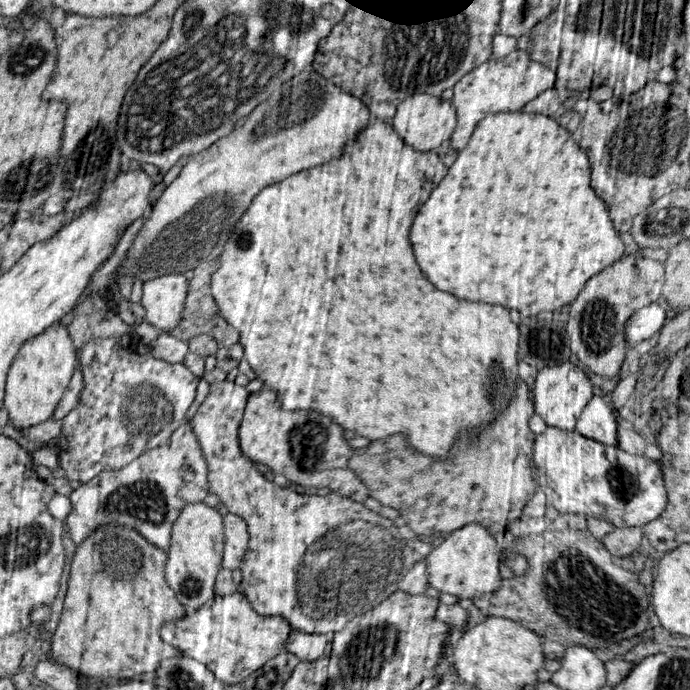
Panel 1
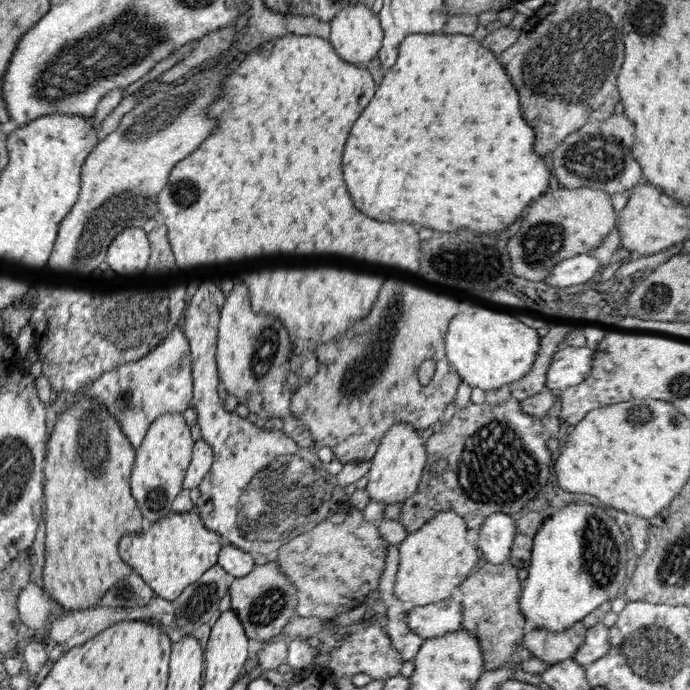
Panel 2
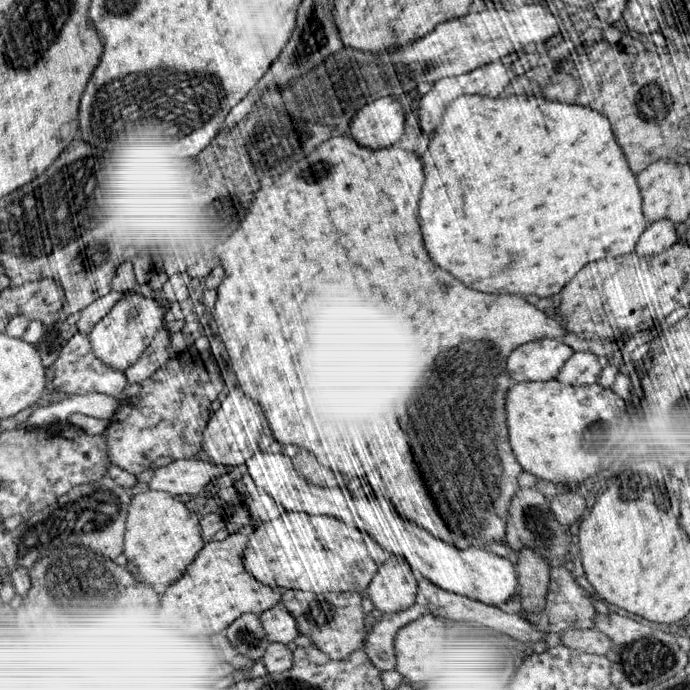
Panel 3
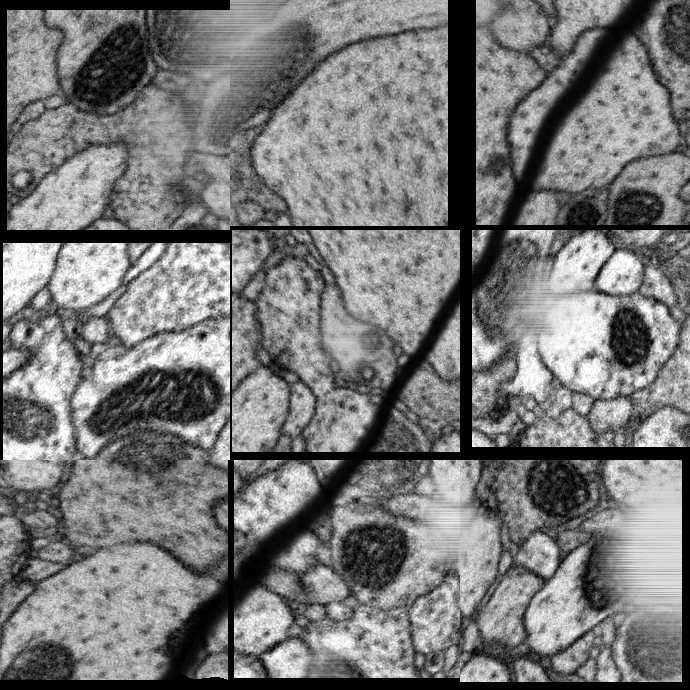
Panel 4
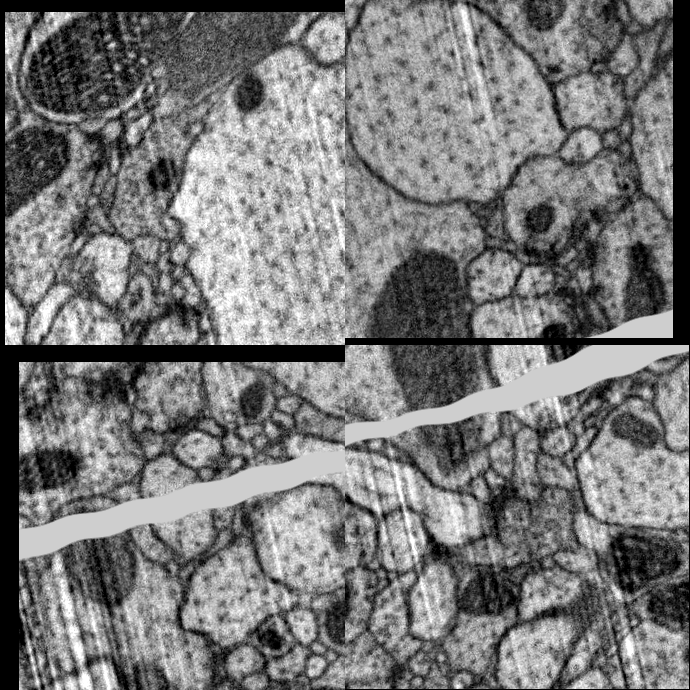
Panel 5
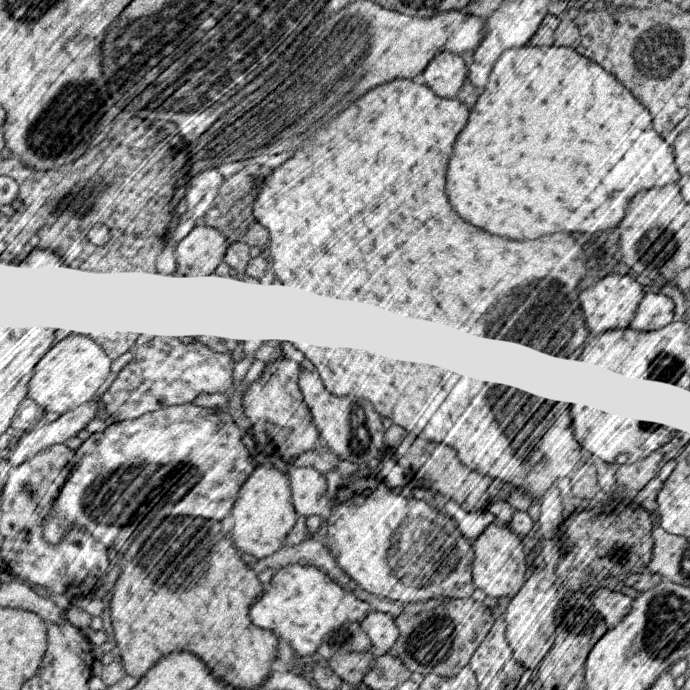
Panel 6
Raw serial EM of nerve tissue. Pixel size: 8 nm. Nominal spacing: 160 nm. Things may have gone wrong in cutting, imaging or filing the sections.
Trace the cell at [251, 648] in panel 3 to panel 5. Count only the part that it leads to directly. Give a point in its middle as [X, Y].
[273, 637]

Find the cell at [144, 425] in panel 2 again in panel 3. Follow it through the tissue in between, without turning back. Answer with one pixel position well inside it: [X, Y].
[27, 469]

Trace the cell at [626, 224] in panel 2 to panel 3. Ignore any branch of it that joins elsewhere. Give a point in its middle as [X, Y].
[669, 191]

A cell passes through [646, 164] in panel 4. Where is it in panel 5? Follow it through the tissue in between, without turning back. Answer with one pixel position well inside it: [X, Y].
[547, 202]

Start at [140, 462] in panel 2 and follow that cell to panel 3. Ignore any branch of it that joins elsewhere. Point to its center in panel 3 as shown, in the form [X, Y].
[161, 537]

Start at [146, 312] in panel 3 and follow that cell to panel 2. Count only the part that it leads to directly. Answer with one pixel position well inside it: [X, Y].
[127, 256]

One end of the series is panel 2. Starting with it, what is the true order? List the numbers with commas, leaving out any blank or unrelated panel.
2, 1, 4, 6, 5, 3

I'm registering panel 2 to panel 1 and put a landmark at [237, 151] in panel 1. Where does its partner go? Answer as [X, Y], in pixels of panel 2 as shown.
[177, 108]

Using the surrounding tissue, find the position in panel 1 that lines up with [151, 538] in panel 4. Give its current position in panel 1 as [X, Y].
[134, 677]

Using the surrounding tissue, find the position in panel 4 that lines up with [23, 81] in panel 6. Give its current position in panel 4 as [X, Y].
[74, 39]

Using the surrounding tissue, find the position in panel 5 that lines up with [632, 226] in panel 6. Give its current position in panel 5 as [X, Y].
[508, 194]

